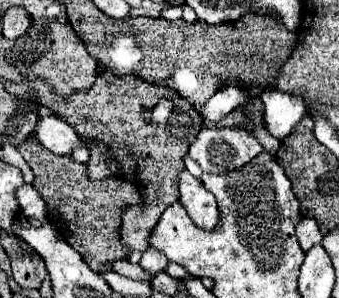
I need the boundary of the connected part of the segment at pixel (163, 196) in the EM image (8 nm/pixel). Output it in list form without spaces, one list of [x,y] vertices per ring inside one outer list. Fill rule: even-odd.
[[[109,72],[99,74],[95,84],[87,92],[75,92],[69,98],[59,98],[57,94],[53,94],[49,84],[41,80],[39,102],[47,106],[55,116],[67,120],[75,128],[75,132],[89,144],[91,160],[87,162],[87,176],[91,180],[119,176],[135,184],[141,194],[141,204],[123,210],[119,234],[123,246],[127,246],[131,252],[145,252],[149,248],[149,234],[159,222],[163,210],[179,198],[177,174],[185,170],[183,156],[201,130],[201,116],[197,114],[195,106],[181,100],[179,96],[161,96],[159,86],[147,84],[137,76],[117,78]],[[163,98],[169,98],[173,102],[173,114],[165,124],[155,124],[151,120],[151,110]],[[107,160],[119,162],[121,170],[107,170]]]

